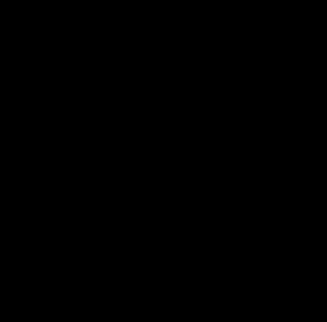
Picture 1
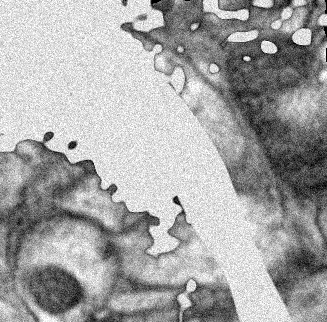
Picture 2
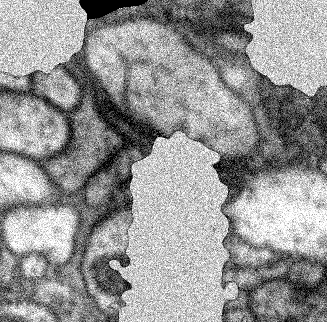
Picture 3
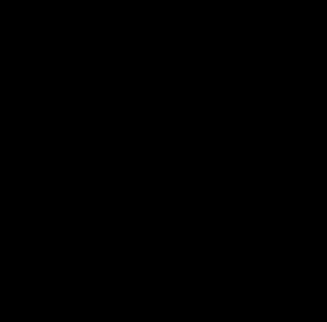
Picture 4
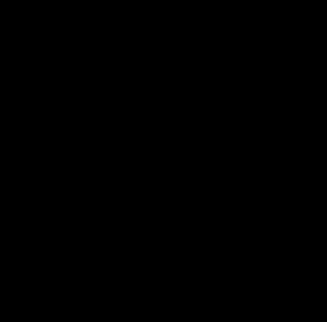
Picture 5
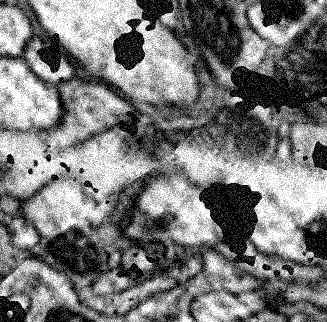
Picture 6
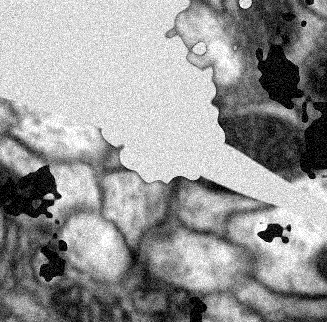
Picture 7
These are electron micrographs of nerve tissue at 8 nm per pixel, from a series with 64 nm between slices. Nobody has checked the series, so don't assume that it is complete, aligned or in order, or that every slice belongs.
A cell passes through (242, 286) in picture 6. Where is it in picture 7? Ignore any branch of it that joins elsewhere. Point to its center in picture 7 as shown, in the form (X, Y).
(223, 306)

